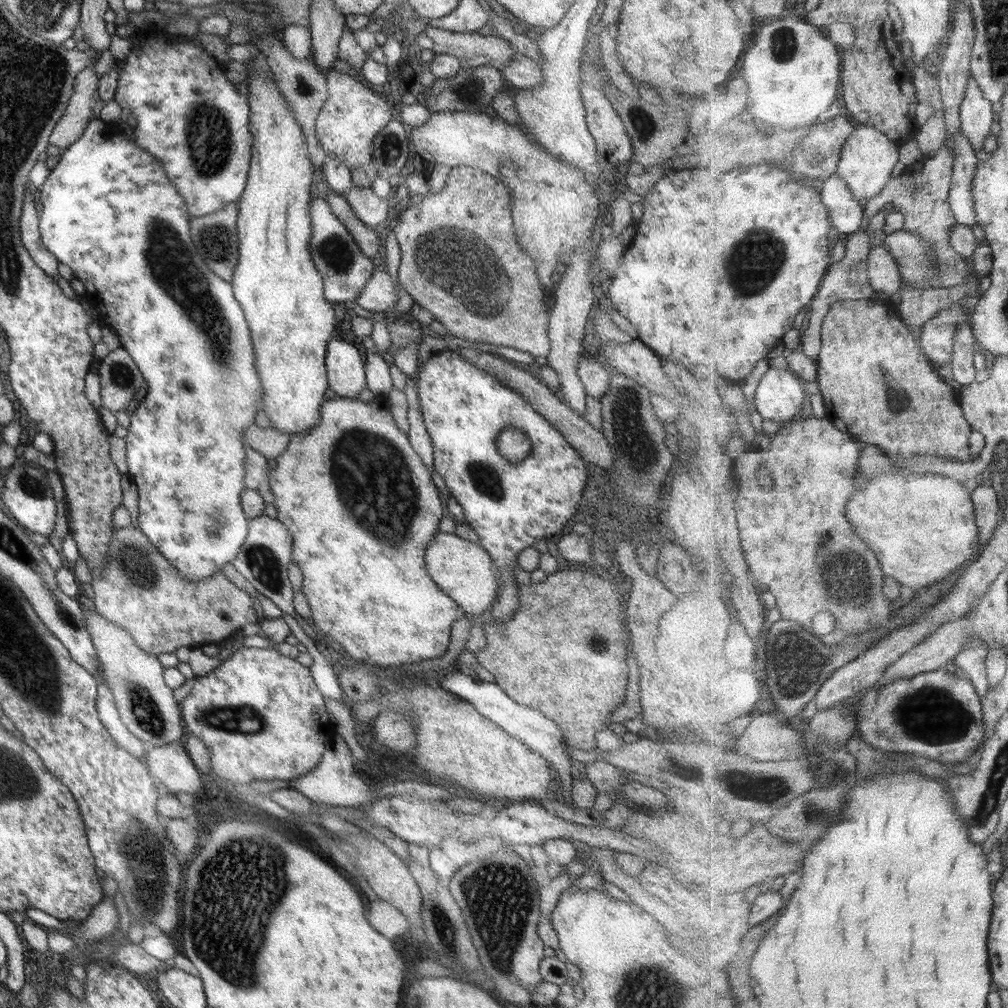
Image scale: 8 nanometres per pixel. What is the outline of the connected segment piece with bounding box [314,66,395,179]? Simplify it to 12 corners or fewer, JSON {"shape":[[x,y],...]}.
{"shape":[[326,71],[316,141],[370,179],[394,109],[354,73]]}

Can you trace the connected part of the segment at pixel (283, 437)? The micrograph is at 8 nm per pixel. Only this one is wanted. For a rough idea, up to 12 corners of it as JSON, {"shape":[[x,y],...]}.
{"shape":[[254,423],[244,430],[247,447],[275,459],[290,435],[275,427],[260,430]]}

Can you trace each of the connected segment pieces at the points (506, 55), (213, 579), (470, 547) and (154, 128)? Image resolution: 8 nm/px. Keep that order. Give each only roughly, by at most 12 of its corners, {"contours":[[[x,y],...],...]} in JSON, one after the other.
{"contours":[[[427,24],[434,46],[502,66],[515,48],[499,35],[456,33]],[[113,529],[93,610],[149,655],[257,622],[221,571],[179,576]],[[438,532],[425,566],[436,587],[465,614],[496,600],[486,550]],[[163,28],[125,32],[114,100],[188,215],[243,192],[247,99]]]}

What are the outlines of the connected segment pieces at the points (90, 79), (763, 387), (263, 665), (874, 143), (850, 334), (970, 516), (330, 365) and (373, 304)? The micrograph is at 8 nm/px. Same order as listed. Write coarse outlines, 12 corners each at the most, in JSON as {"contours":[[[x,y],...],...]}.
{"contours":[[[85,67],[48,144],[69,148],[94,120],[98,77]],[[769,367],[755,408],[780,425],[797,419],[807,398],[789,368]],[[243,647],[179,703],[227,786],[298,778],[331,738],[310,670]],[[857,124],[837,174],[857,200],[879,196],[900,170],[899,145]],[[887,297],[823,320],[826,416],[886,454],[973,460],[959,395]],[[935,473],[869,478],[847,516],[913,590],[982,553],[972,493]],[[328,340],[326,380],[336,396],[355,399],[365,361],[354,341]],[[374,270],[352,302],[370,313],[397,302],[387,272]]]}

